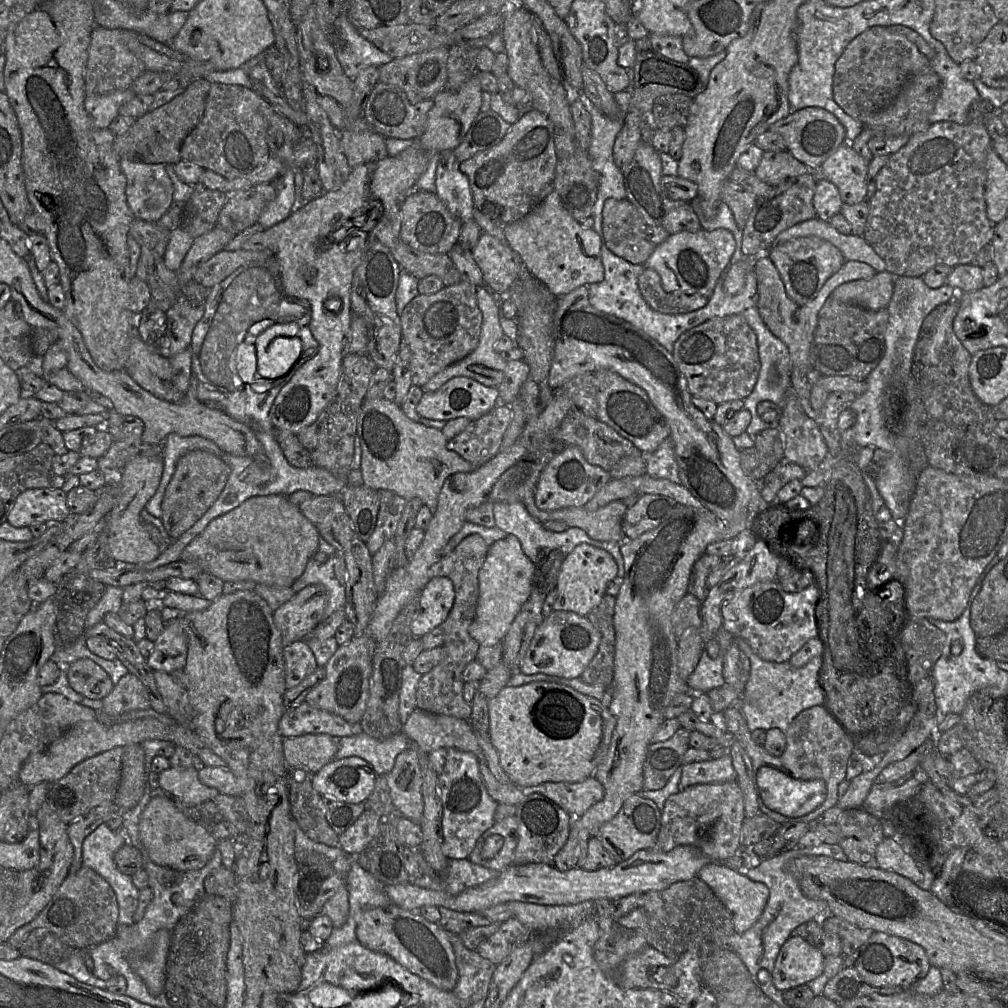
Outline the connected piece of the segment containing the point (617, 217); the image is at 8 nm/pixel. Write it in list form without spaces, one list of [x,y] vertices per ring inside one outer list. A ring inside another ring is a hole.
[[[626,198],[608,199],[602,211],[602,232],[607,248],[632,264],[644,265],[656,245],[646,238],[648,225]]]

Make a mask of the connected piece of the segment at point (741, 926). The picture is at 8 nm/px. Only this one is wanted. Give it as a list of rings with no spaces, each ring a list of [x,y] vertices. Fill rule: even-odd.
[[[723,862],[708,863],[698,872],[697,877],[709,886],[731,913],[736,933],[743,933],[752,927],[767,904],[769,890],[765,884],[748,879],[742,872],[730,868]]]

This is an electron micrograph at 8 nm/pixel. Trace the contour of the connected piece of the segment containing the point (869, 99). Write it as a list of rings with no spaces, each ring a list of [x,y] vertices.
[[[874,26],[856,36],[836,61],[833,98],[845,113],[864,125],[868,117],[893,102],[910,78],[930,70],[930,61],[904,35]]]

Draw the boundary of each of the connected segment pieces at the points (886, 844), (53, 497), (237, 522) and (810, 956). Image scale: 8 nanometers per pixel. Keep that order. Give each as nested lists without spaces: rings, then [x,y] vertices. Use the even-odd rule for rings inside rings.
[[[884,838],[877,846],[875,856],[880,869],[893,871],[914,883],[923,880],[922,867],[904,850],[897,838]]]
[[[31,488],[17,497],[7,522],[14,527],[28,527],[36,522],[60,523],[69,515],[67,493],[63,489]]]
[[[255,496],[213,519],[205,530],[184,548],[180,561],[197,563],[205,572],[221,578],[224,582],[251,580],[257,584],[291,587],[305,571],[309,559],[319,550],[319,540],[317,526],[310,522],[287,496]]]
[[[790,936],[782,945],[772,971],[774,986],[781,992],[796,986],[807,984],[823,974],[824,956],[819,947],[815,947],[800,937]]]

